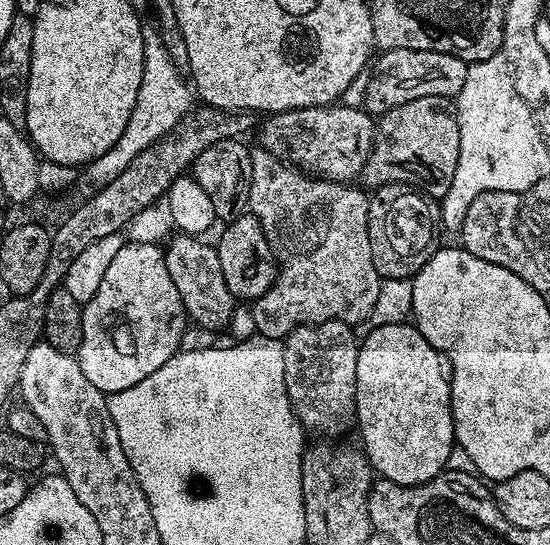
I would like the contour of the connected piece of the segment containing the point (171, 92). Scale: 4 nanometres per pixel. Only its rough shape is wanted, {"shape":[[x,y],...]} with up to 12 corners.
{"shape":[[143,26],[143,71],[115,145],[83,168],[105,187],[191,110],[163,39]]}

